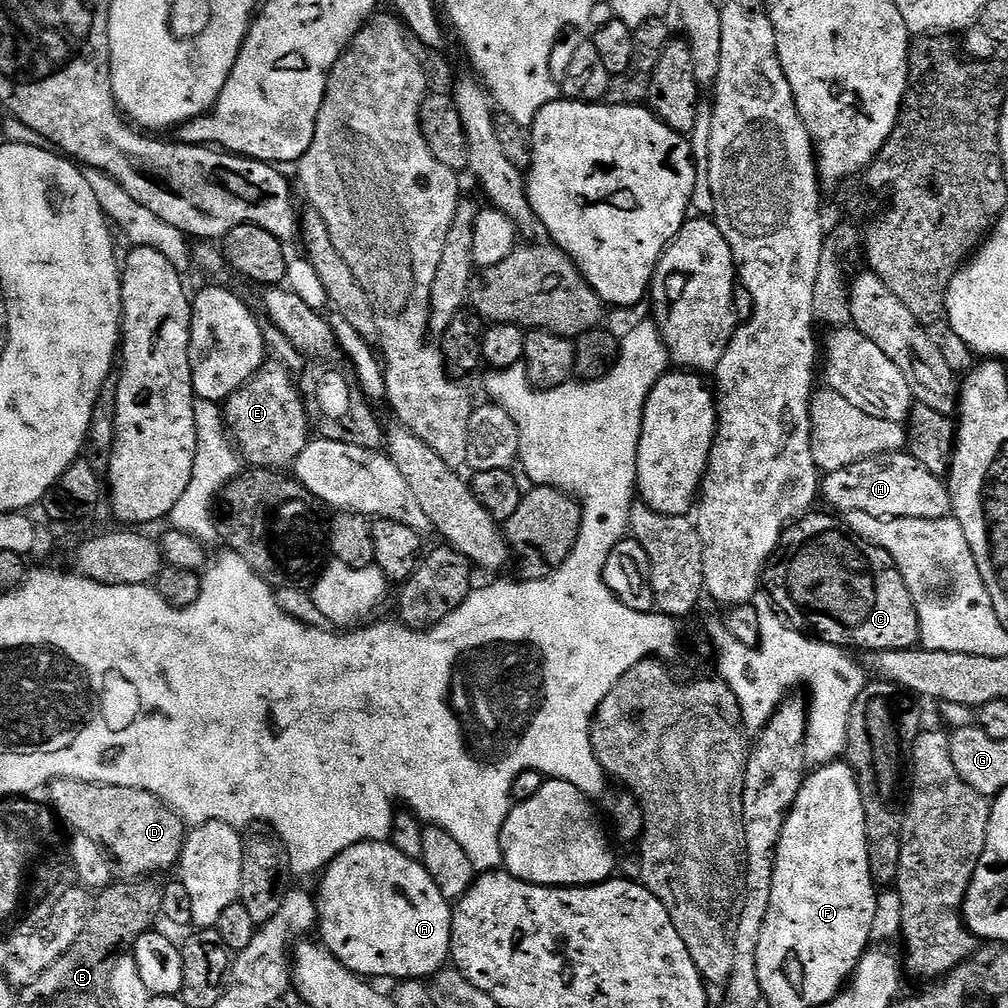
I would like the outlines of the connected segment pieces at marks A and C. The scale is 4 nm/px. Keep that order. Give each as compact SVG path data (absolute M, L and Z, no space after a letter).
M366 840L335 856L320 878L320 892L315 893L319 939L351 972L365 978L385 976L391 982L424 980L435 976L449 963L453 905L442 898L438 886L434 886L434 878L430 878L419 859L402 854L391 842Z
M809 511L800 517L799 520L792 521L780 535L778 546L772 551L772 557L764 565L762 577L763 591L770 594L770 598L775 602L777 609L786 617L789 625L795 626L801 633L807 634L817 641L826 644L835 644L845 650L852 648L864 648L868 652L889 652L890 650L900 650L901 648L914 648L920 643L920 627L918 626L918 614L914 602L910 598L910 590L906 590L906 582L890 554L878 546L871 544L866 538L854 534L849 530L847 523L839 515L829 514L827 511Z

